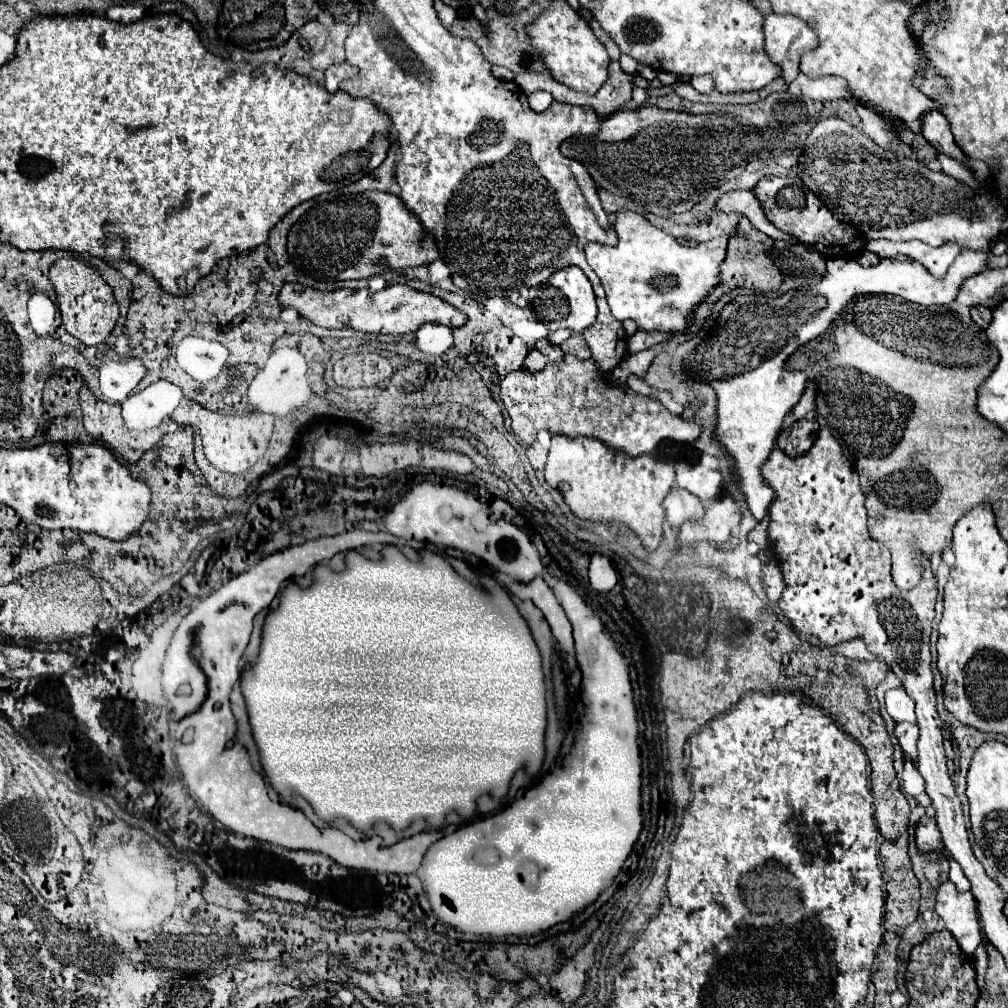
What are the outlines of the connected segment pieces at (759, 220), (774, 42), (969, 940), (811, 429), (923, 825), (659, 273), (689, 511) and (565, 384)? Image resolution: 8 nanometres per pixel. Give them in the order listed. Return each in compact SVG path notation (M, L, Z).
M732 190L732 192L724 194L720 200L716 200L714 210L720 212L720 214L736 212L740 216L746 216L756 230L768 234L770 238L782 238L782 240L786 240L790 244L796 244L796 240L792 240L788 234L784 234L784 232L776 230L772 224L768 224L766 216L764 216L764 212L762 212L762 208L760 208L760 204L758 204L758 200L756 200L756 196L752 192Z
M790 14L766 16L764 34L764 50L768 52L768 58L782 68L782 78L790 84L800 72L800 54L816 46L816 34L804 20Z
M944 882L936 890L936 914L944 920L946 930L954 936L960 950L966 956L972 956L982 942L972 892L958 892L954 884Z
M798 420L790 428L782 430L778 436L778 448L790 456L796 458L812 446L814 438L818 434L818 422L816 420Z
M922 816L920 822L914 828L914 836L916 836L916 848L920 854L928 854L934 852L936 856L944 856L944 848L942 848L942 838L940 838L940 830L936 826L936 822L930 816Z
M628 208L614 212L612 228L618 234L618 244L614 248L588 244L586 260L604 286L614 318L620 322L630 318L640 330L682 332L692 308L718 284L718 264L726 256L730 236L714 238L694 248L682 246L664 230L650 224L642 214Z
M672 490L664 498L666 522L670 528L678 530L684 522L698 522L704 516L704 504L686 490Z
M570 354L560 364L548 364L536 374L524 370L508 374L500 382L500 398L510 414L514 434L528 446L534 444L540 430L548 430L550 434L564 434L568 438L596 438L608 448L636 458L654 452L662 440L692 442L700 434L700 426L692 420L680 420L680 416L670 414L658 400L638 396L626 386L612 386L602 378L592 360L578 360Z

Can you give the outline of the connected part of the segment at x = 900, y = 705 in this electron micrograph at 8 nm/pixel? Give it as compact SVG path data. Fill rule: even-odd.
M896 688L896 690L888 690L888 692L886 692L886 712L890 714L890 718L892 718L896 724L916 722L914 702L912 702L910 696L904 692L904 688Z

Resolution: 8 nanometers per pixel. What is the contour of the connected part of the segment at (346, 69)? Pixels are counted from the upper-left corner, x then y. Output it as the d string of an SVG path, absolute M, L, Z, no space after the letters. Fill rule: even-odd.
M344 62L344 64L334 64L334 66L330 66L330 68L326 70L324 88L334 94L334 92L338 90L338 84L340 84L342 80L346 80L346 78L356 78L358 72L360 72L360 70L358 70L356 66L350 66L348 62Z

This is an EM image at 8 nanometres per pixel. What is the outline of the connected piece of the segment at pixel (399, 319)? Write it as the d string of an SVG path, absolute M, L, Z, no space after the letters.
M284 284L278 294L278 304L282 308L292 306L300 318L334 330L338 328L352 328L356 332L364 334L410 334L416 332L420 324L444 324L450 328L462 326L466 322L466 316L452 308L450 304L442 302L440 298L434 298L432 294L412 290L404 284L386 286L380 292L370 290L350 290L350 288L338 288L338 290L314 290L300 284Z

